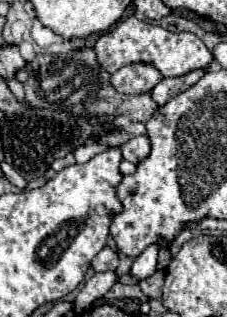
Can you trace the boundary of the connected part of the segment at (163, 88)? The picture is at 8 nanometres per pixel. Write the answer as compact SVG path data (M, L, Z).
M205 67L205 69L195 69L195 71L191 71L191 73L183 75L183 77L161 79L161 81L155 85L155 89L151 91L151 93L153 93L153 101L159 103L159 105L167 103L171 97L175 97L175 95L179 95L181 91L189 89L191 85L195 85L195 81L199 81L199 77L203 77L203 73L207 73L207 71L209 71L209 69Z

